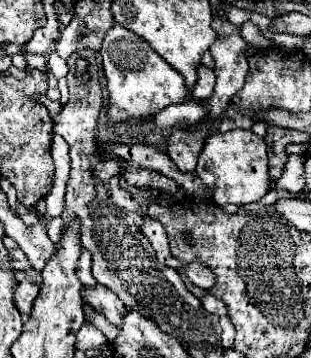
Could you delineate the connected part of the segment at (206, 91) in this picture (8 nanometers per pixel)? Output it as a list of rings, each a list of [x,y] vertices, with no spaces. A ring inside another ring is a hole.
[[[198,65],[196,73],[198,73],[198,81],[192,87],[190,97],[196,99],[196,101],[204,101],[204,99],[208,99],[208,95],[212,95],[216,77],[214,77],[214,71],[210,67],[206,67],[206,65]]]

